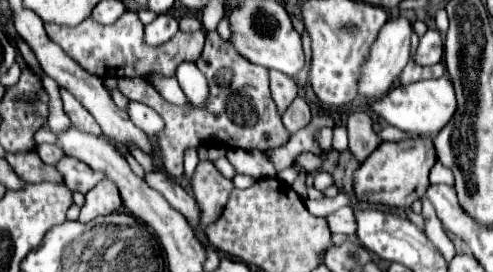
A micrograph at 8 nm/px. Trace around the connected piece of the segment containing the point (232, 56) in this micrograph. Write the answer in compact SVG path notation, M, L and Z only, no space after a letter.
M216 31L206 33L206 47L200 59L196 61L196 67L208 79L210 93L204 107L196 107L192 103L172 105L164 97L160 97L144 79L128 79L128 77L118 79L118 89L124 97L152 107L164 119L166 125L156 135L156 143L158 143L158 155L162 159L162 165L166 173L170 173L170 177L182 175L182 155L188 147L200 147L214 141L218 145L230 143L230 149L250 151L250 149L280 147L288 141L290 135L284 129L278 117L276 105L270 97L266 67L258 67L242 59L242 55L234 53L234 47L230 45L230 41L222 41Z

